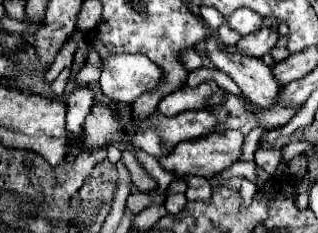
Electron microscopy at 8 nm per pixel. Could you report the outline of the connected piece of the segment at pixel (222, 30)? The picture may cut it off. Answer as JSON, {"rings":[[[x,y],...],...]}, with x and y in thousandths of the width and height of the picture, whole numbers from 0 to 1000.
{"rings":[[[704,90],[698,112],[686,124],[682,150],[692,163],[695,180],[711,197],[730,197],[745,189],[745,180],[758,167],[758,150],[730,129],[714,90]]]}

